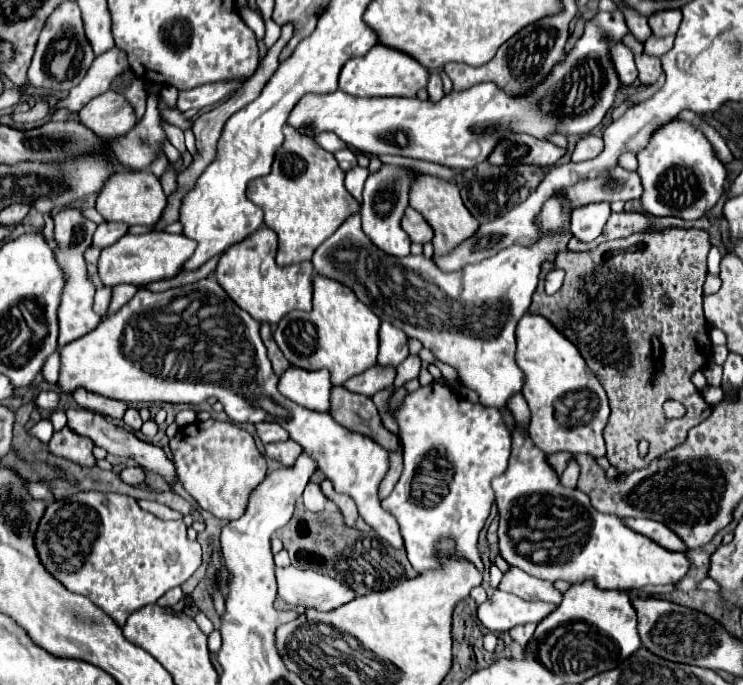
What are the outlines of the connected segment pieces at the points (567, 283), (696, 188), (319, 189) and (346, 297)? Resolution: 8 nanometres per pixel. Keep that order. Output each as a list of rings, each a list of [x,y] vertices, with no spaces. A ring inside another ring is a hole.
[[[666,228],[650,234],[632,234],[628,238],[602,242],[588,252],[566,250],[558,254],[554,264],[542,266],[544,276],[550,272],[550,268],[562,268],[566,272],[564,284],[556,294],[548,296],[544,292],[544,276],[540,276],[540,284],[532,296],[528,312],[548,316],[550,322],[578,346],[588,368],[596,374],[598,382],[606,390],[610,402],[610,418],[604,428],[606,458],[620,470],[620,474],[646,468],[646,464],[650,464],[654,456],[662,456],[670,448],[682,444],[682,440],[686,440],[686,432],[694,424],[706,420],[706,416],[710,414],[710,406],[690,382],[690,376],[696,370],[704,368],[704,364],[710,360],[712,350],[706,330],[706,318],[702,312],[702,286],[708,272],[706,258],[710,246],[712,244],[704,230]],[[662,294],[668,294],[672,298],[670,308],[662,304]],[[666,400],[682,402],[686,414],[682,418],[668,420],[662,408]],[[642,438],[650,442],[648,454],[644,458],[640,458],[638,454],[638,442]]]
[[[672,118],[652,132],[646,148],[638,152],[638,174],[642,176],[642,208],[652,216],[678,216],[696,220],[704,216],[724,194],[726,166],[714,154],[708,138],[692,124]]]
[[[284,126],[284,144],[276,152],[272,172],[248,184],[246,196],[250,202],[264,210],[264,224],[278,236],[278,266],[290,266],[304,260],[312,260],[314,250],[336,232],[336,228],[354,212],[360,204],[344,186],[344,172],[338,168],[334,154],[324,152],[314,140],[298,136],[294,128]]]
[[[322,274],[312,276],[314,308],[312,312],[288,312],[274,330],[274,340],[292,366],[304,370],[330,370],[332,384],[344,384],[350,376],[356,376],[376,364],[378,356],[378,316],[362,304],[350,288],[326,278]]]

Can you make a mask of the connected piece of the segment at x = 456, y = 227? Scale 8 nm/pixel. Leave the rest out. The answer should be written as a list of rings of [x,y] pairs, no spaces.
[[[416,174],[410,184],[410,206],[416,208],[432,226],[432,244],[436,252],[446,252],[446,248],[454,248],[454,244],[460,244],[462,240],[466,240],[466,236],[472,236],[478,230],[478,220],[474,220],[474,216],[470,216],[470,212],[462,204],[458,186],[454,182],[428,174]]]

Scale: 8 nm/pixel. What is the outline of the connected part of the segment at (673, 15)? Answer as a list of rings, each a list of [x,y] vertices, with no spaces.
[[[678,8],[660,10],[648,16],[648,26],[654,36],[672,36],[678,30],[678,24],[682,22],[682,12]]]

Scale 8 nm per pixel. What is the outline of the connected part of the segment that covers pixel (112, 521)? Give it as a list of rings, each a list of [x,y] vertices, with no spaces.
[[[76,492],[52,502],[40,520],[36,544],[40,560],[50,574],[56,576],[70,592],[88,596],[96,606],[104,608],[118,626],[126,622],[130,612],[146,604],[154,604],[164,592],[186,582],[202,562],[202,548],[196,540],[188,540],[186,524],[182,520],[160,520],[138,508],[134,498],[104,492]]]

